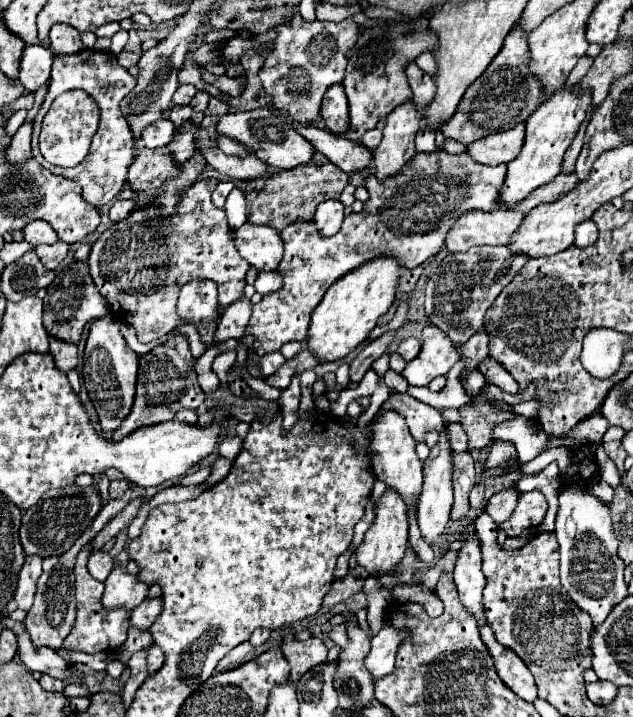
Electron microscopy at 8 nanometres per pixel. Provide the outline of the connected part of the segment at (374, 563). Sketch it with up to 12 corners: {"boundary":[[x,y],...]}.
{"boundary":[[381,496],[355,550],[369,576],[391,574],[409,546],[407,506]]}

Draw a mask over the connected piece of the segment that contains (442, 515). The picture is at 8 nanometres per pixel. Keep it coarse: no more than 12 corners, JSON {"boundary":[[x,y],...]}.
{"boundary":[[441,434],[423,466],[417,524],[439,540],[453,506],[451,446]]}

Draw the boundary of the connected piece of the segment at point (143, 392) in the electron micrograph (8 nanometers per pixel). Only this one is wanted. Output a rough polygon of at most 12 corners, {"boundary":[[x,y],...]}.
{"boundary":[[177,330],[139,358],[135,402],[111,438],[205,400]]}

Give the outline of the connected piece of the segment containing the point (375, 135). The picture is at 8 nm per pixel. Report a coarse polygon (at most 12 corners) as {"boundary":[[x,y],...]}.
{"boundary":[[379,128],[367,130],[361,144],[375,150],[381,142]]}

